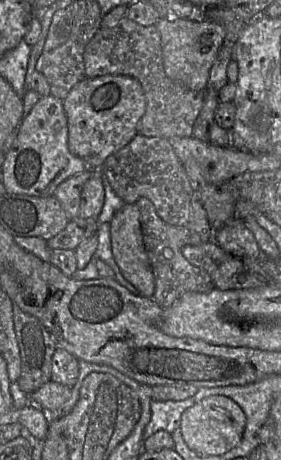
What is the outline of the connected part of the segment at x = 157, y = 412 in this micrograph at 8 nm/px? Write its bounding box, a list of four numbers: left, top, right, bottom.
[143,398,197,439]

